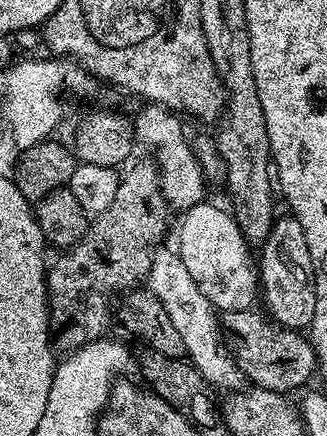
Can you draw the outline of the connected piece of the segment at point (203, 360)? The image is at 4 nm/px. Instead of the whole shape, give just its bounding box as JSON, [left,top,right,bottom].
[145,252,245,391]

